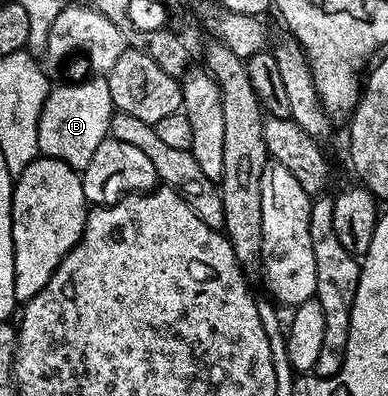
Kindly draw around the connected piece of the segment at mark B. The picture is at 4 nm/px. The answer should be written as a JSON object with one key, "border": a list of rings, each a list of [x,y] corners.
{"border":[[[94,75],[91,78],[91,81],[82,81],[79,85],[55,84],[46,96],[38,124],[39,154],[60,159],[68,163],[68,167],[79,171],[92,163],[92,155],[96,155],[96,147],[100,147],[102,140],[108,136],[110,119],[116,112],[106,77]]]}

